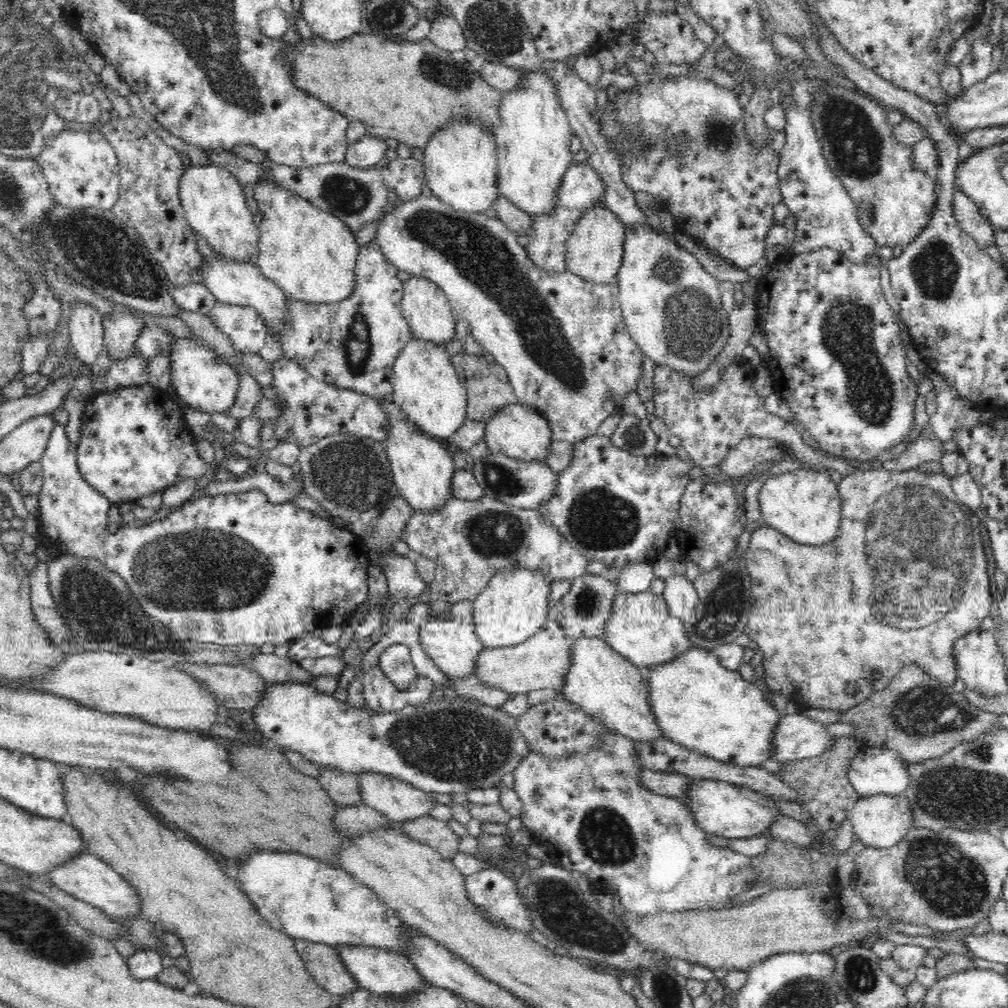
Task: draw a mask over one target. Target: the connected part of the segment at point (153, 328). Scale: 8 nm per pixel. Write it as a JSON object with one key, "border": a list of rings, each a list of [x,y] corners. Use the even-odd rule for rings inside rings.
{"border":[[[148,323],[142,330],[138,340],[136,340],[136,355],[144,355],[152,359],[156,356],[168,356],[172,352],[172,346],[176,344],[176,337],[164,330],[158,324]]]}

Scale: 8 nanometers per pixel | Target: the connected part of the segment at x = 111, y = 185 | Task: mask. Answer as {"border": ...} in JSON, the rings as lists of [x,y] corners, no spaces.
{"border":[[[64,128],[58,135],[46,138],[42,155],[36,159],[49,183],[54,202],[70,208],[101,208],[110,211],[120,192],[118,160],[110,143],[96,130]]]}

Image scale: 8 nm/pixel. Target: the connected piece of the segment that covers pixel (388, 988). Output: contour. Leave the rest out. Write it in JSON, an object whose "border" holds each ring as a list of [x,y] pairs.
{"border":[[[336,947],[336,949],[361,988],[378,998],[408,1000],[412,996],[422,994],[432,985],[407,956],[370,947]]]}

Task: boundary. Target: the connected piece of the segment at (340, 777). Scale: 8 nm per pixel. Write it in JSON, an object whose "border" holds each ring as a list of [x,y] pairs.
{"border":[[[322,767],[317,778],[328,795],[340,806],[349,807],[362,803],[361,776]]]}

